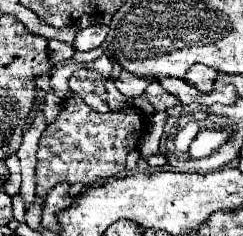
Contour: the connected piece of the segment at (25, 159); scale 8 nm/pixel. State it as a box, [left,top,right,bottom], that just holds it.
[18,111,46,211]

